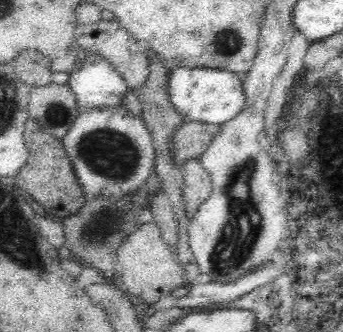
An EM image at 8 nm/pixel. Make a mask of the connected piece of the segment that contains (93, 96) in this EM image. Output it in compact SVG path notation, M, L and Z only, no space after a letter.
M87 53L82 56L82 67L78 71L68 73L69 79L66 83L77 97L78 106L84 109L108 109L108 107L122 107L128 89L126 80L114 69L110 61L103 59L100 55Z

